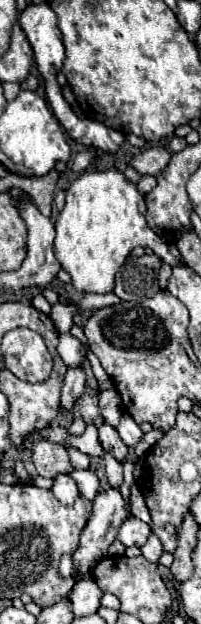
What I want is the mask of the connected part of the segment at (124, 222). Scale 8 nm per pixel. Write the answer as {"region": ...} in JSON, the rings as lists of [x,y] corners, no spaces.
{"region":[[[118,170],[84,172],[66,190],[66,204],[56,218],[56,240],[53,251],[70,274],[72,286],[78,292],[108,294],[114,290],[114,276],[124,260],[136,246],[152,246],[154,254],[170,264],[184,266],[178,248],[164,242],[144,218],[146,204],[144,196],[138,192],[136,184],[128,182]]]}

